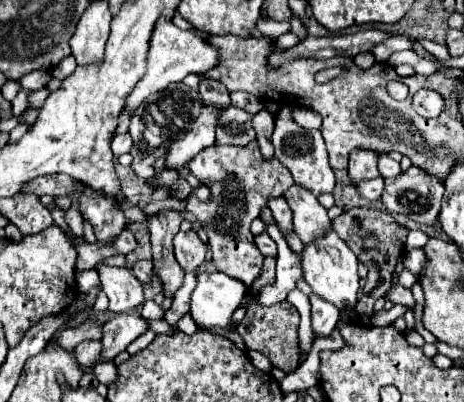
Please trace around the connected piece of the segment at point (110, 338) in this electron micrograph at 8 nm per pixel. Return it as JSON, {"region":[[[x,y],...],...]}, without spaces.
{"region":[[[120,313],[114,315],[108,323],[104,323],[104,337],[102,337],[102,359],[112,361],[120,351],[124,351],[136,337],[146,333],[150,327],[148,323],[134,313]]]}

